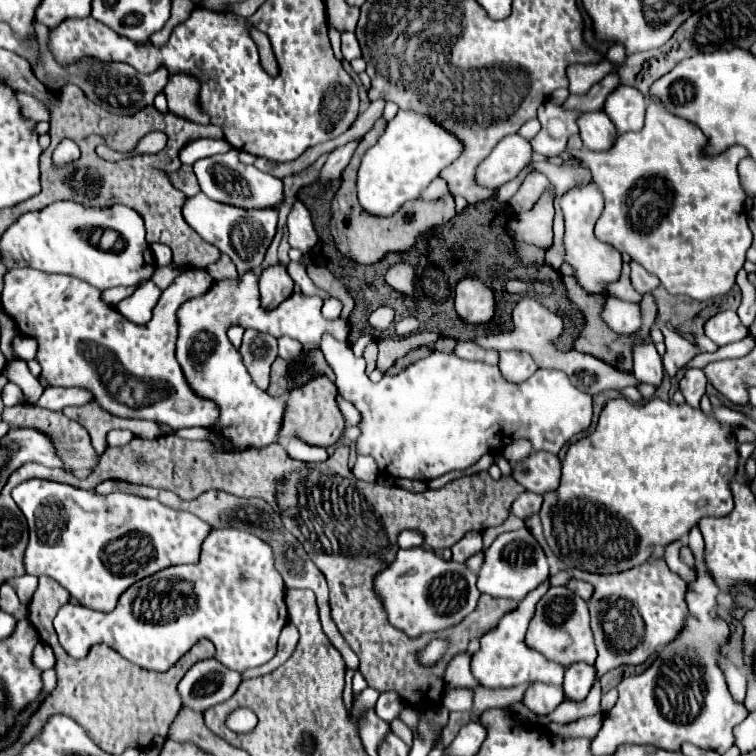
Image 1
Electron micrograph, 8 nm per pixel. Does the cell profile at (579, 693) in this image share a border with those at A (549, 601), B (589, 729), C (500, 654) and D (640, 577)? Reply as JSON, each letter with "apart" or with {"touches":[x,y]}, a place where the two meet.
{"A":{"touches":[579,662]},"B":"apart","C":{"touches":[563,677]},"D":{"touches":[589,689]}}

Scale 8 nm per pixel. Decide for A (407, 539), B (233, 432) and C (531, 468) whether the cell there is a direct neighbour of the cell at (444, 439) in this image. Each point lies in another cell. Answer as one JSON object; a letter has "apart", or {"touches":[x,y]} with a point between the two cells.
{"A":"apart","B":{"touches":[333,335]},"C":{"touches":[546,451]}}

